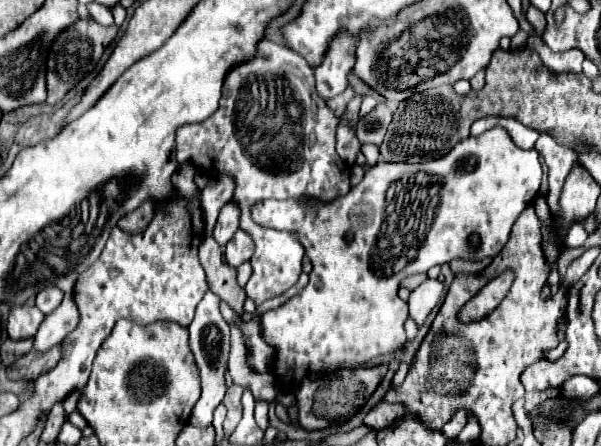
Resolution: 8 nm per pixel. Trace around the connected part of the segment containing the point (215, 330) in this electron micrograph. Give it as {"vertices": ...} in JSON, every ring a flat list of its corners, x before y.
{"vertices":[[208,290,196,308,196,316,192,324,188,326,190,348,194,352,194,358,200,370,200,378,202,378,202,396,190,416,190,422,194,422,194,426,208,426,212,422,214,408,222,402,226,394,224,374,226,374,226,360,228,360,228,350,230,350,230,328,218,310,218,304,220,304,220,298]]}

